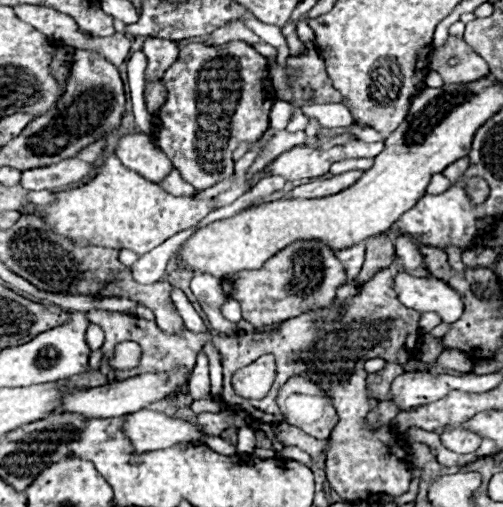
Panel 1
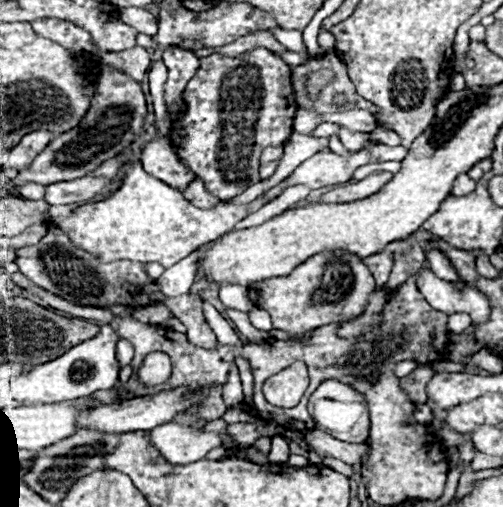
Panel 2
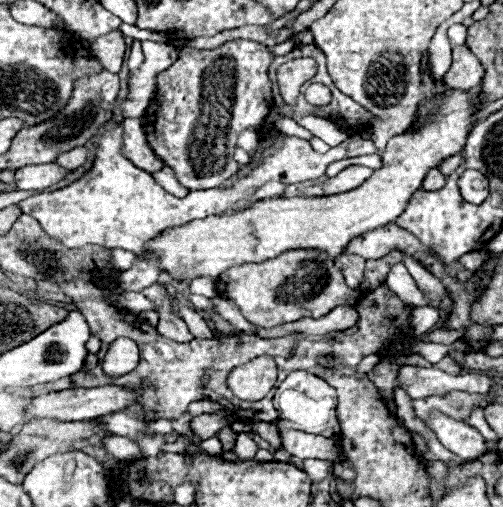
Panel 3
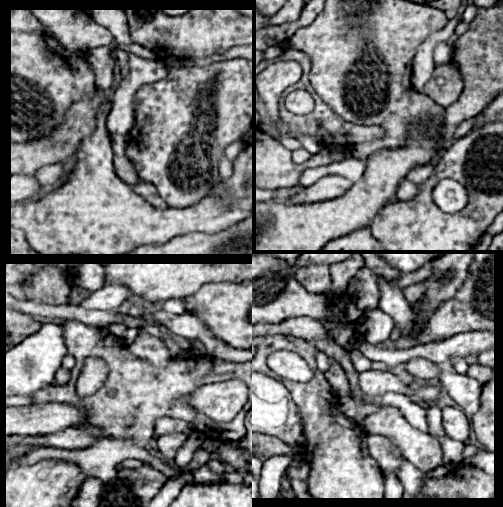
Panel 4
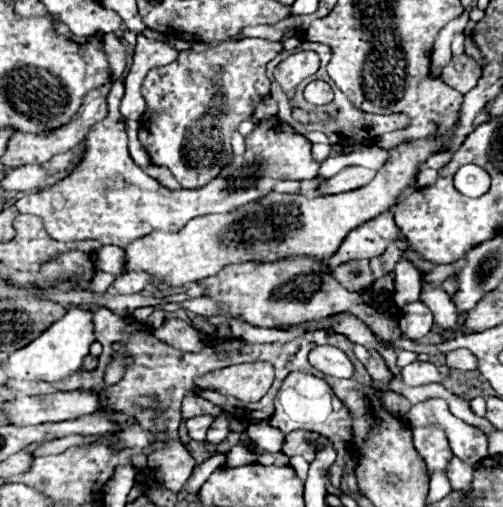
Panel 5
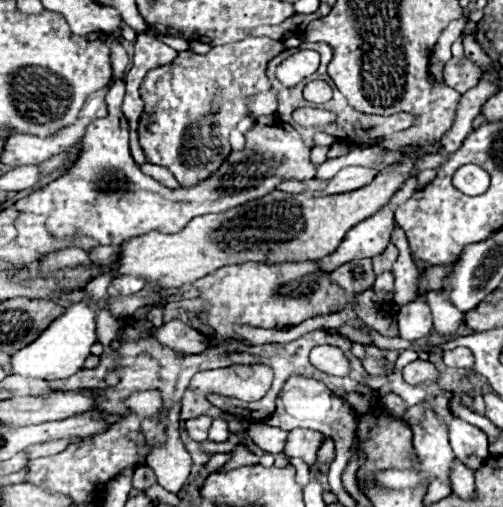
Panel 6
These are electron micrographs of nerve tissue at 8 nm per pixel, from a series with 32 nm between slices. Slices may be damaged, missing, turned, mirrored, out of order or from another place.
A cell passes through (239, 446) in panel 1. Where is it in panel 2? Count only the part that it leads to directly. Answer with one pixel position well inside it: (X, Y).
(280, 455)

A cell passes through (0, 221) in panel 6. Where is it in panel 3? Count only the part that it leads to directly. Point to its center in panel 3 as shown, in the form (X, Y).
(0, 224)

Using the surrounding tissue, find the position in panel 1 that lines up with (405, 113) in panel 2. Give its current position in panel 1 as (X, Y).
(382, 109)

